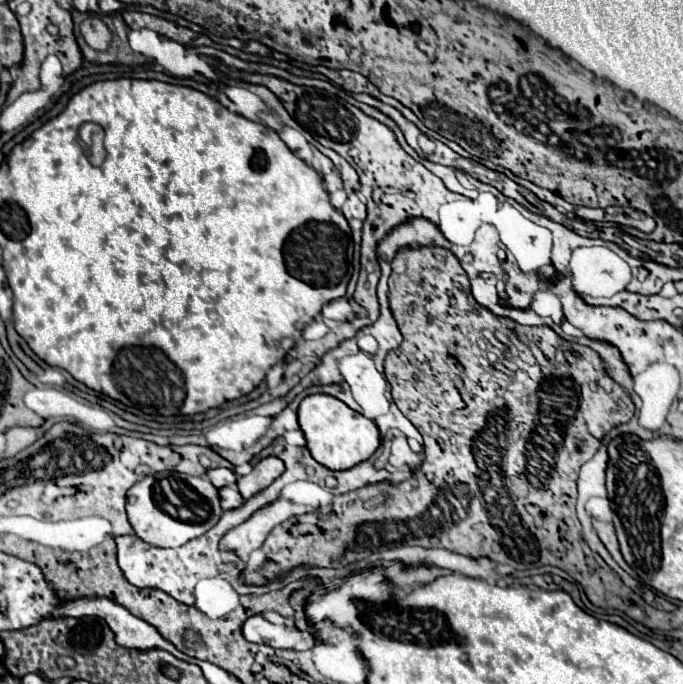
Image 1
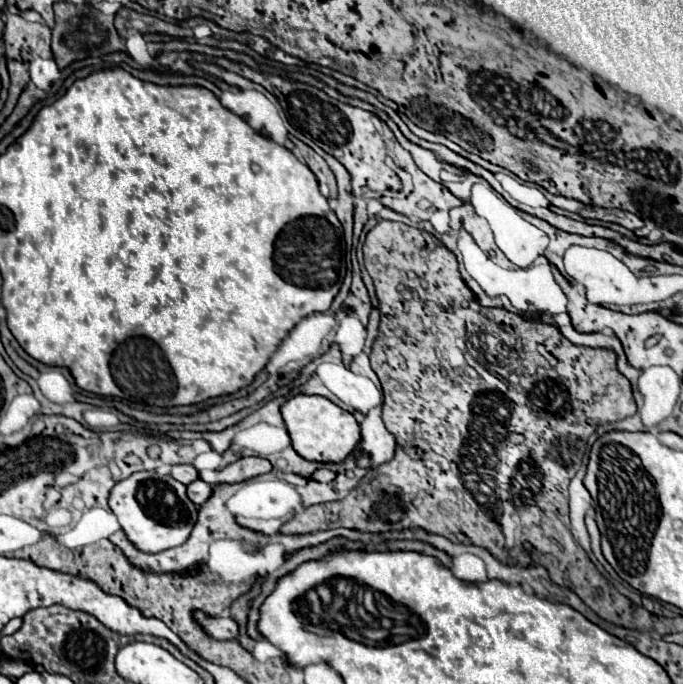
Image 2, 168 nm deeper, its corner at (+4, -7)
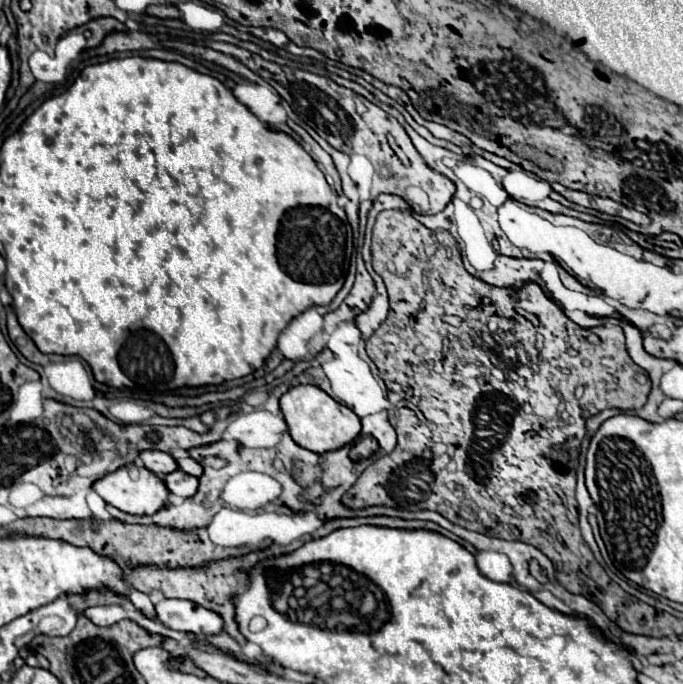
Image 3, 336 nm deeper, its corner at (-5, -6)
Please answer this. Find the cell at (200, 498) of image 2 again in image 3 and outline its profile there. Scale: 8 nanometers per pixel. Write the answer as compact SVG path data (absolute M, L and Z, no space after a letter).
M174 470L174 472L164 476L164 484L172 494L186 498L186 496L194 494L194 488L198 488L198 478L190 476L182 470Z

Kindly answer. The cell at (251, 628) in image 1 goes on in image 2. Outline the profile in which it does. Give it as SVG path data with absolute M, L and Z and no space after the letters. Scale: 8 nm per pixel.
M197 613L197 621L201 621L201 627L213 637L213 639L237 639L239 637L239 625L227 617L205 617L205 613Z

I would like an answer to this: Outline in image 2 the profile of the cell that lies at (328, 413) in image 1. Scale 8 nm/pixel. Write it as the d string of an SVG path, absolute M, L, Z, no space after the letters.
M295 395L293 399L289 399L281 407L281 415L283 415L285 427L287 427L289 435L291 435L293 449L301 457L305 457L309 461L341 463L361 443L361 429L359 429L357 419L349 411L337 407L335 403L331 403L325 397L319 397L319 395Z

